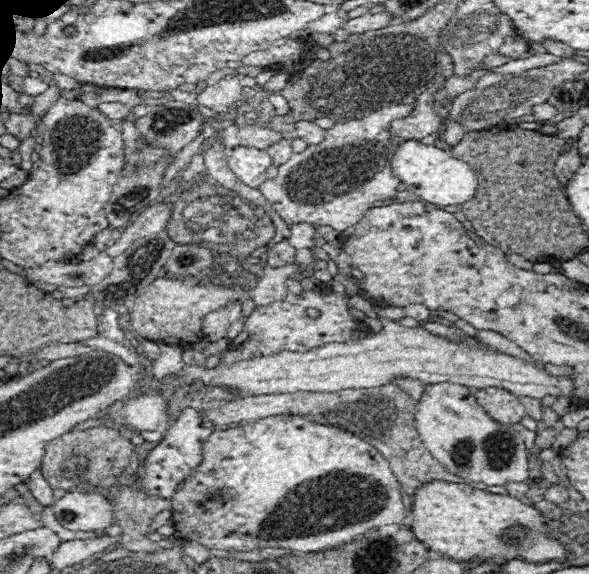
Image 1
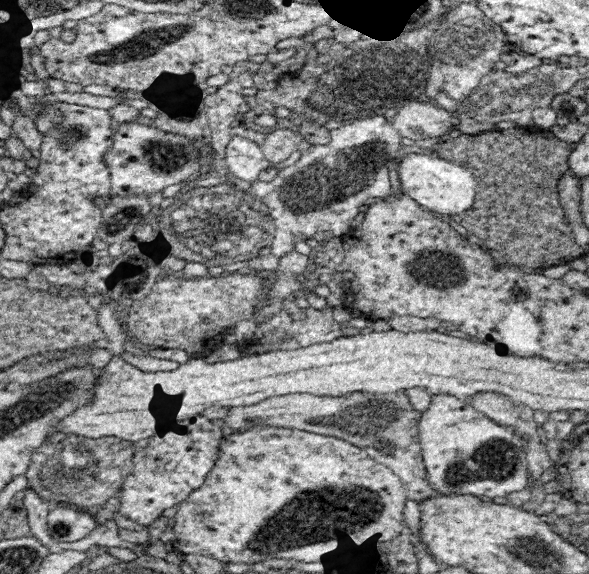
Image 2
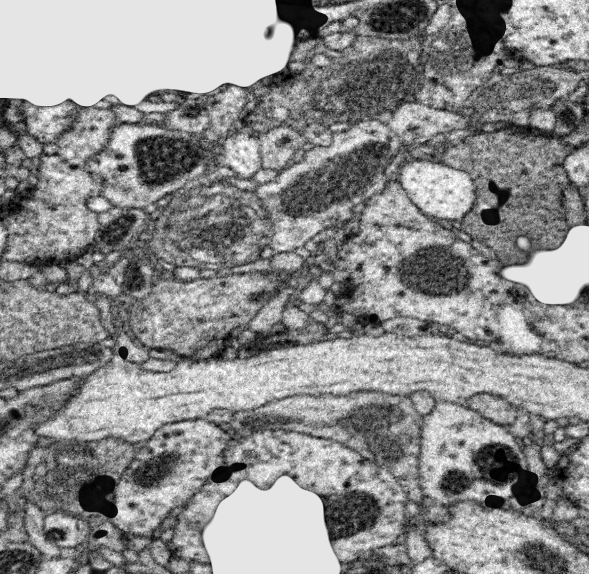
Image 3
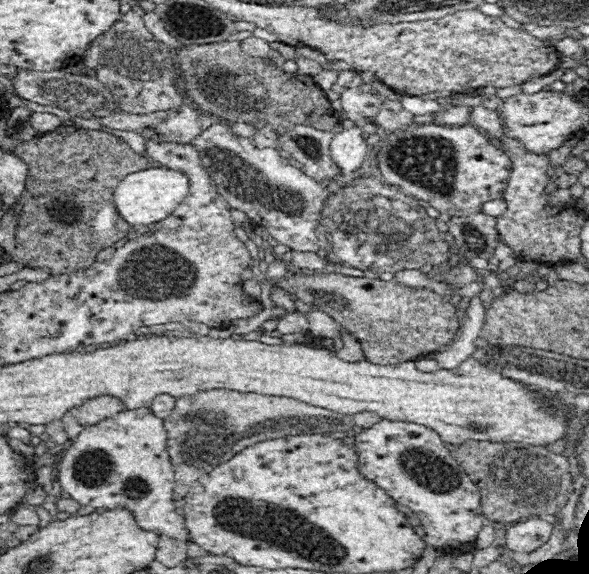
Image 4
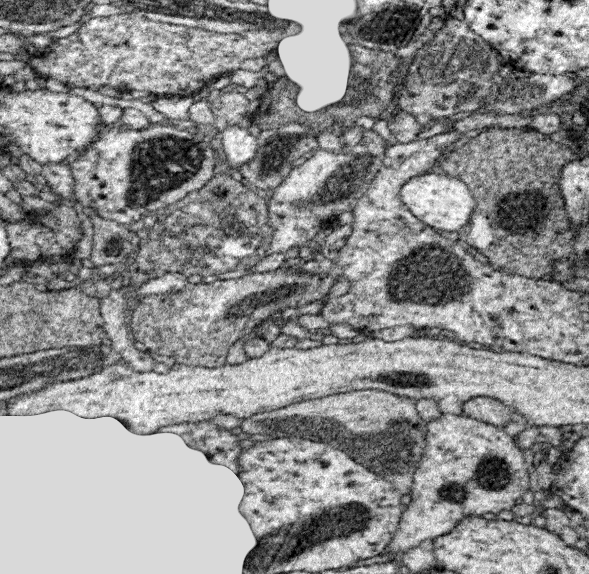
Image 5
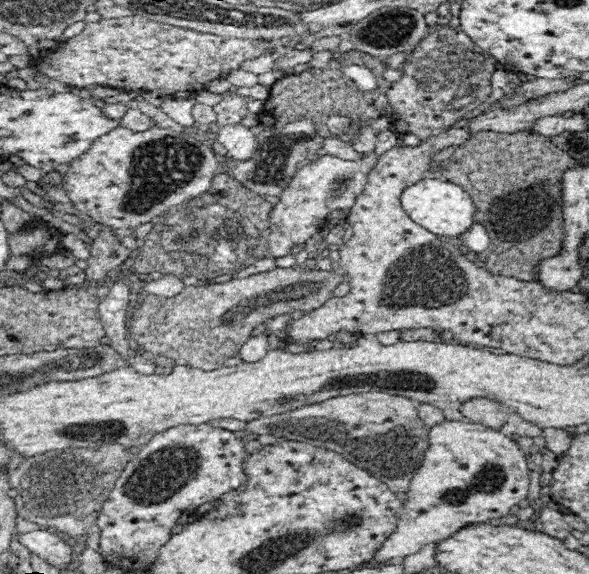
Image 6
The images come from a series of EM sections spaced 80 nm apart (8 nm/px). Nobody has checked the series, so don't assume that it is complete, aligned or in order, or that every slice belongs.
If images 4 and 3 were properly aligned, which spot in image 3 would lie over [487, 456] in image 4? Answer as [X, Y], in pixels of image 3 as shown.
[101, 456]

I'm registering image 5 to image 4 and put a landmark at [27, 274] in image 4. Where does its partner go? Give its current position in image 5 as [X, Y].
[561, 274]

